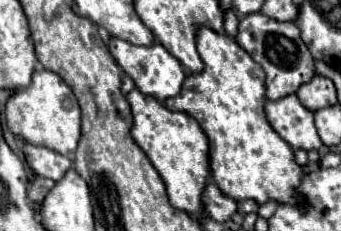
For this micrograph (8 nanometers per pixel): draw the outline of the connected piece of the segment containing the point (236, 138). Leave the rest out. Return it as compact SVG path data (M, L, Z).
M200 28L196 48L204 60L204 72L188 74L178 96L164 102L166 108L194 116L208 136L210 144L210 174L222 194L234 200L254 200L264 204L274 200L278 204L306 206L304 194L298 192L302 182L302 166L294 160L294 150L270 126L264 114L266 84L262 68L250 54L232 38L222 36L210 28Z

